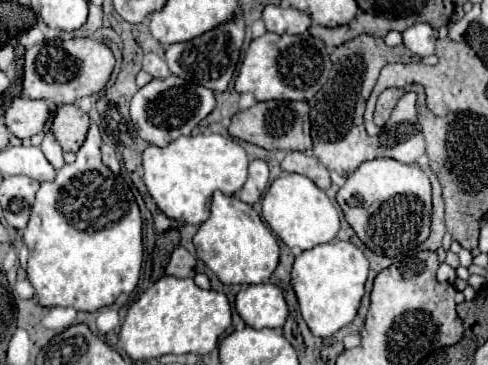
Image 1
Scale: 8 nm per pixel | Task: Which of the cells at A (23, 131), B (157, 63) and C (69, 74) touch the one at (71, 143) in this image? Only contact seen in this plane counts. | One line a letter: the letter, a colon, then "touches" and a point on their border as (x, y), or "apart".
A: touches (50, 117)
B: apart
C: touches (67, 103)

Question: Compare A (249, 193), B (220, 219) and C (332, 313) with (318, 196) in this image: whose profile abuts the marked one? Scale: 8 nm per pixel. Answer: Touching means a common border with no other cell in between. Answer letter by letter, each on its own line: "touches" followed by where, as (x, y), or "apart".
A: touches (265, 189)
B: touches (268, 226)
C: touches (317, 245)

